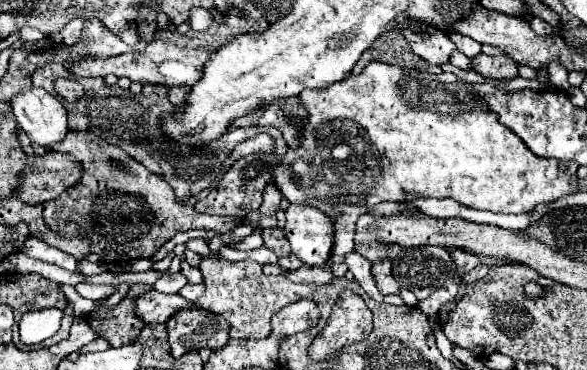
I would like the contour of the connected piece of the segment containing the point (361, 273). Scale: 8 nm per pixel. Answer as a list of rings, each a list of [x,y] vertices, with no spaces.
[[[357,251],[347,253],[345,257],[345,265],[349,267],[349,271],[355,275],[355,279],[359,281],[359,285],[365,289],[365,293],[375,299],[375,301],[383,301],[383,295],[379,293],[379,289],[375,287],[375,279],[371,275],[371,261],[367,261],[363,255],[359,255]]]

